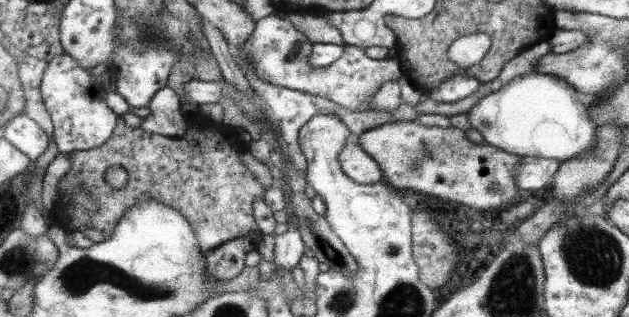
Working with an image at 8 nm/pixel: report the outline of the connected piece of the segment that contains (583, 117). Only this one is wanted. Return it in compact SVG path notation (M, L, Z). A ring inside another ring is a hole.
M535 71L514 77L506 85L482 97L466 115L471 127L480 133L484 142L519 158L543 157L556 159L561 164L585 153L591 153L591 149L595 147L596 125L589 115L586 99L581 98L576 88L561 76Z

